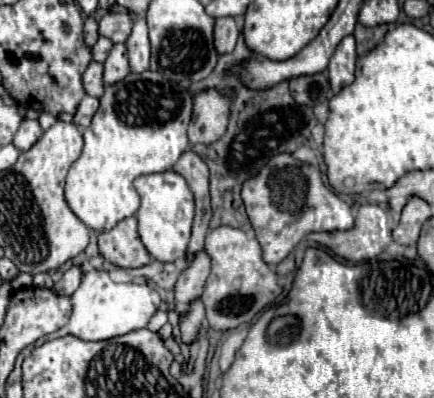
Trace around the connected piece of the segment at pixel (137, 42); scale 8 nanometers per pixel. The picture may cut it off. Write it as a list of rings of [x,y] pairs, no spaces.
[[[138,18],[132,34],[126,40],[126,50],[128,50],[128,60],[130,60],[130,70],[132,72],[144,72],[148,70],[150,62],[150,40],[148,40],[148,28],[146,20]]]

